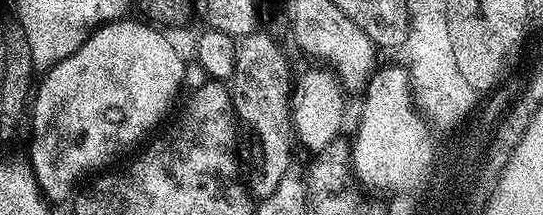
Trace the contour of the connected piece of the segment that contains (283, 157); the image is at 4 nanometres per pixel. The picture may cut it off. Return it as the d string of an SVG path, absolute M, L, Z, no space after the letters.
M263 31L249 33L241 38L235 47L235 71L228 80L230 97L234 101L234 111L241 128L250 136L250 181L248 189L255 198L261 199L272 195L280 183L290 172L290 151L296 147L292 136L292 77L290 81L290 65L282 54L282 49Z

